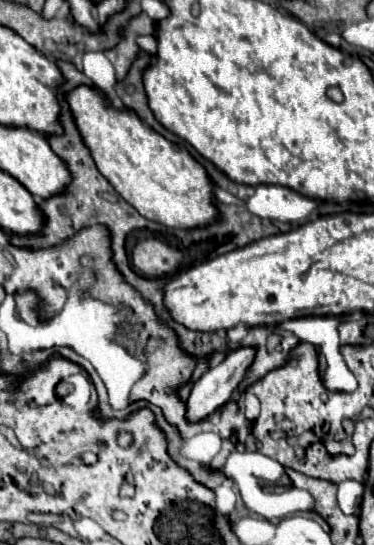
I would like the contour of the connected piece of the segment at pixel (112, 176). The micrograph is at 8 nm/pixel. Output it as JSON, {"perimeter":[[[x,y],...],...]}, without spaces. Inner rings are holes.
{"perimeter":[[[81,84],[67,92],[65,100],[97,170],[141,216],[171,228],[193,228],[213,222],[217,216],[217,210],[213,210],[213,184],[203,166],[183,146],[171,144],[147,128],[133,110],[115,108],[99,88]]]}

